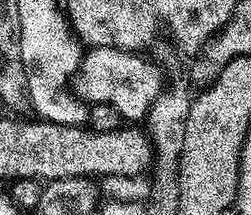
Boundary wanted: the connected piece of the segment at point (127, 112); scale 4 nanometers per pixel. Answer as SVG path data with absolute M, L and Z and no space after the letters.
M98 46L89 49L81 57L80 68L74 78L78 93L85 103L108 102L116 108L124 120L147 119L148 110L162 93L160 70L144 56L131 50L118 50L113 46Z

